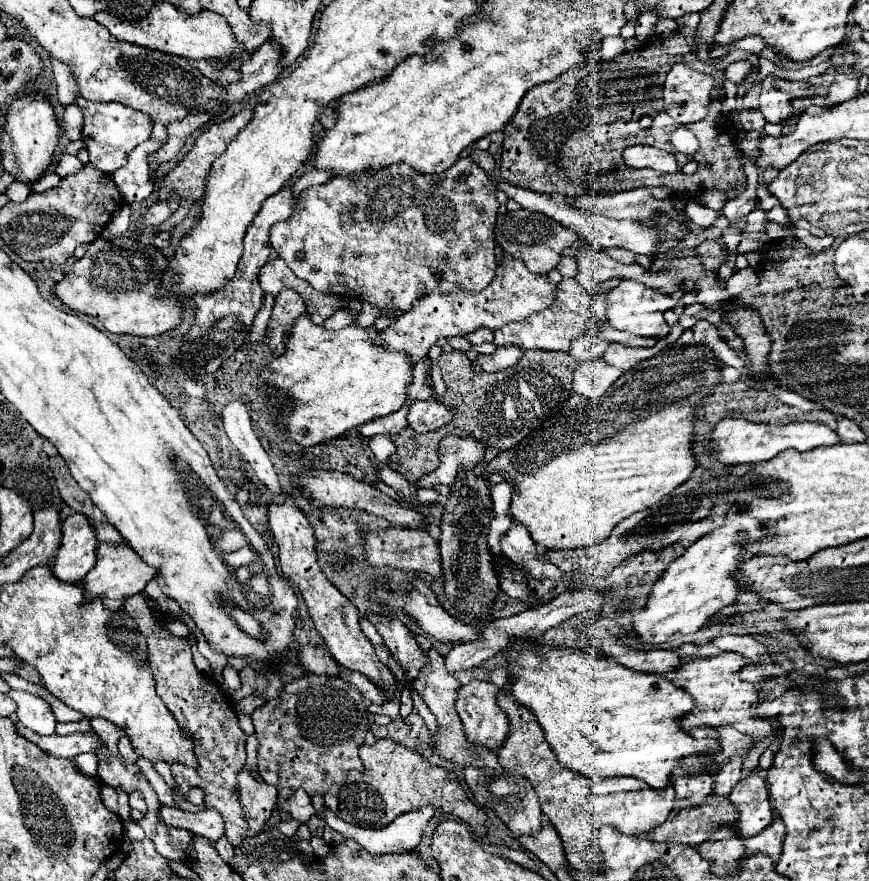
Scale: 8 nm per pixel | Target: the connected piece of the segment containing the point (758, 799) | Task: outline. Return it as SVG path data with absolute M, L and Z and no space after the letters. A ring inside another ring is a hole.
M747 775L743 777L731 791L729 795L733 807L739 813L737 823L731 825L735 835L747 839L753 837L755 833L763 831L771 819L771 801L769 801L769 791L767 783L759 775Z

